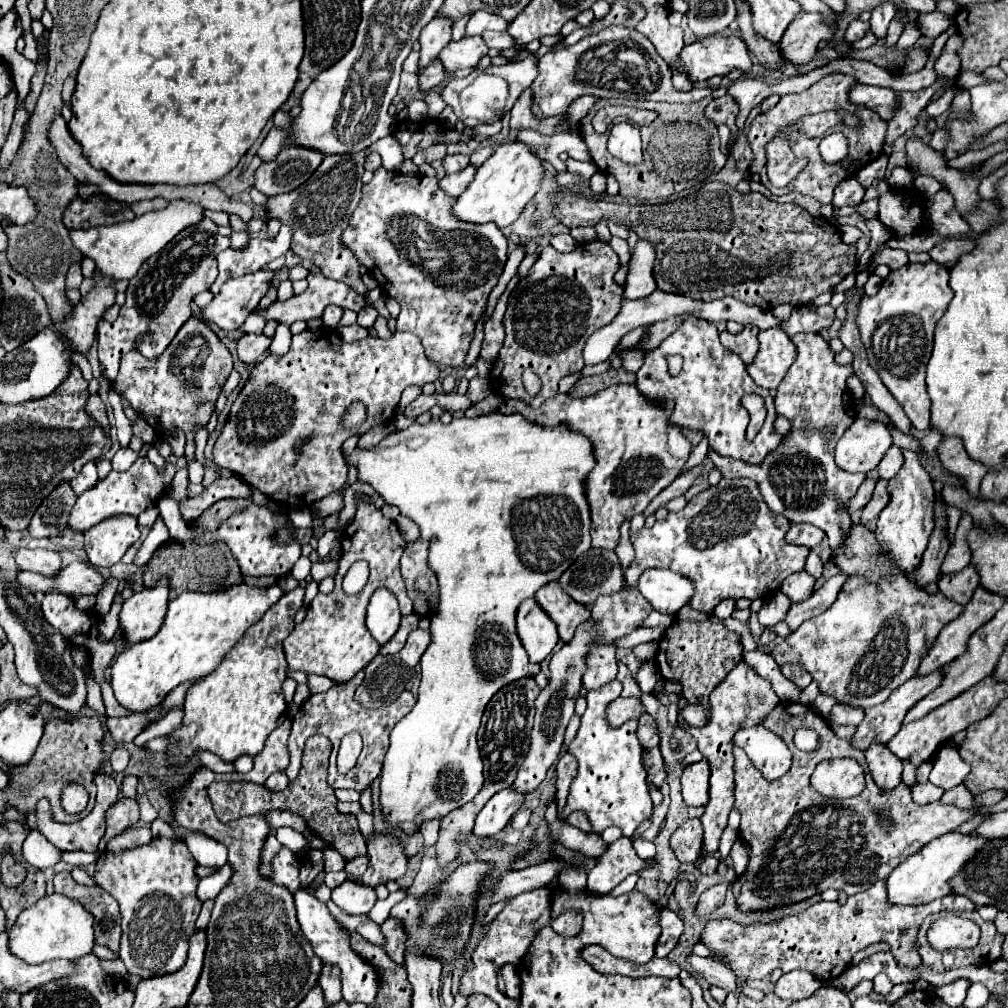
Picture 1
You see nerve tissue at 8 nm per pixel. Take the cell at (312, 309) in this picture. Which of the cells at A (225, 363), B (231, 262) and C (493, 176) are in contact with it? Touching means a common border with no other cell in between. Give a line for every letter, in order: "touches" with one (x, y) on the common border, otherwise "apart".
A: apart
B: apart
C: apart

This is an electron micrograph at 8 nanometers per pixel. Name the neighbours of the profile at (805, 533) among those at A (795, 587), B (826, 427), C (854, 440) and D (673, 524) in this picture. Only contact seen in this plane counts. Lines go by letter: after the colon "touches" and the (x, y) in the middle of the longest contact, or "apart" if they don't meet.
A: apart
B: touches (813, 524)
C: apart
D: touches (794, 543)

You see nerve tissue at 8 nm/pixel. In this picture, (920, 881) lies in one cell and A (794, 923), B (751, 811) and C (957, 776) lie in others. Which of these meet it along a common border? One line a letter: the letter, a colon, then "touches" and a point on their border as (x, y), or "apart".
A: touches (915, 904)
B: touches (918, 851)
C: apart

